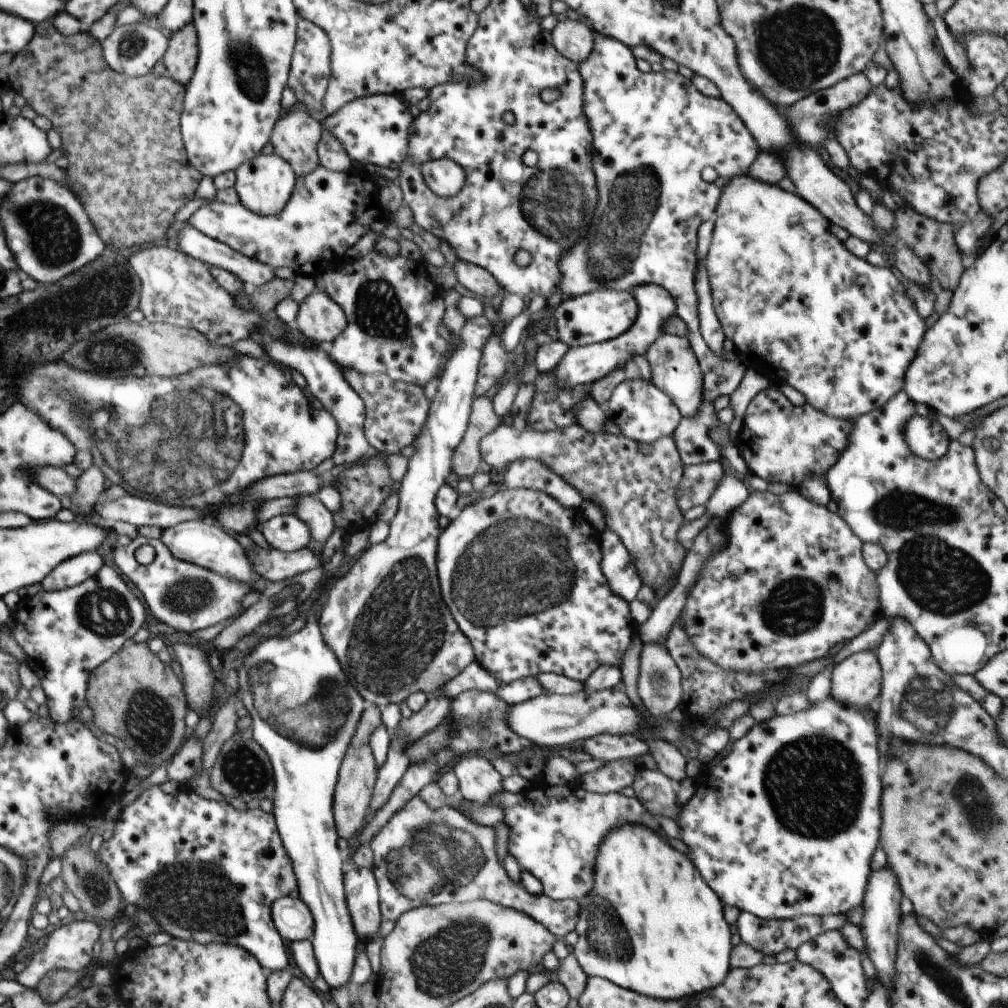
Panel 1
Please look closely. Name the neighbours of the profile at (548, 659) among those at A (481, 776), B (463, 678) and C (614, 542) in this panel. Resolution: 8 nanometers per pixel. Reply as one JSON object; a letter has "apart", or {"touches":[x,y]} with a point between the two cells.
{"A":"apart","B":{"touches":[489,671]},"C":{"touches":[605,576]}}

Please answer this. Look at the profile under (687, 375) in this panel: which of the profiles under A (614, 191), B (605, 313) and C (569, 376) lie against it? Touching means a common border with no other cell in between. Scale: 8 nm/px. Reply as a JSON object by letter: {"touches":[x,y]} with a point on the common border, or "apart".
{"A":{"touches":[702,377]},"B":"apart","C":{"touches":[651,344]}}

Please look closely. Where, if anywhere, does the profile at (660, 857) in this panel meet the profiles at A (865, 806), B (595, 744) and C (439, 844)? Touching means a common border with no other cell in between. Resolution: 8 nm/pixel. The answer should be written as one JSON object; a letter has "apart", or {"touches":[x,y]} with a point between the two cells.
{"A":{"touches":[704,879]},"B":"apart","C":{"touches":[578,915]}}

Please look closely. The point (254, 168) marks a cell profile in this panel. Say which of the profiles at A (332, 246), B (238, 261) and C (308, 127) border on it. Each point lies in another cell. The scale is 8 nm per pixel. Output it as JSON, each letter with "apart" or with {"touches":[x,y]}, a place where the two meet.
{"A":{"touches":[272,214]},"B":"apart","C":{"touches":[287,163]}}

